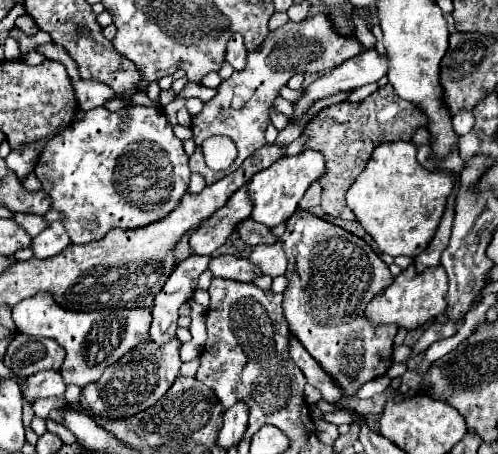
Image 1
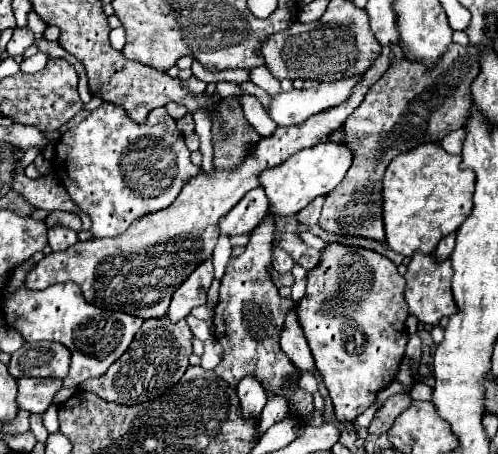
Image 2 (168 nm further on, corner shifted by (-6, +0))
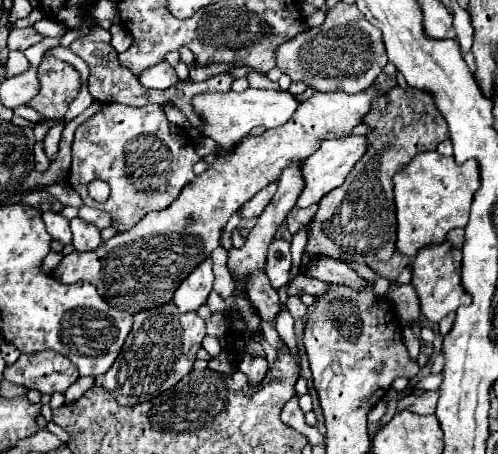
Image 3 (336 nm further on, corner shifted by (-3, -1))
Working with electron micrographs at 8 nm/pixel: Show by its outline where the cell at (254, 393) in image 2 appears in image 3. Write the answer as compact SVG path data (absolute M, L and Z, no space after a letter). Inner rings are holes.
M244 355L244 359L240 359L238 369L242 373L246 373L250 377L250 381L256 385L260 383L260 379L266 375L268 371L268 361L266 357L252 357L252 355Z

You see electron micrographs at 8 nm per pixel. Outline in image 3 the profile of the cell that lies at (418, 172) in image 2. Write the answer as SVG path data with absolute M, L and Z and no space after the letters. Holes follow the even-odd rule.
M438 151L416 155L394 177L396 217L398 217L398 243L396 249L408 257L414 257L422 247L430 243L444 243L450 229L466 227L474 193L480 187L480 169L476 161L462 165L452 157L444 157Z

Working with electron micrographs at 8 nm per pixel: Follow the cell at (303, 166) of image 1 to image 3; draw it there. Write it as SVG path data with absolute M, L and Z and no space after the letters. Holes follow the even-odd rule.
M348 135L348 137L324 141L320 145L320 149L314 155L310 155L302 165L302 175L304 175L306 187L300 193L296 207L308 207L312 203L318 203L326 193L340 187L340 183L344 183L344 179L348 177L348 173L352 171L356 161L360 161L364 151L368 151L368 139L364 135Z

